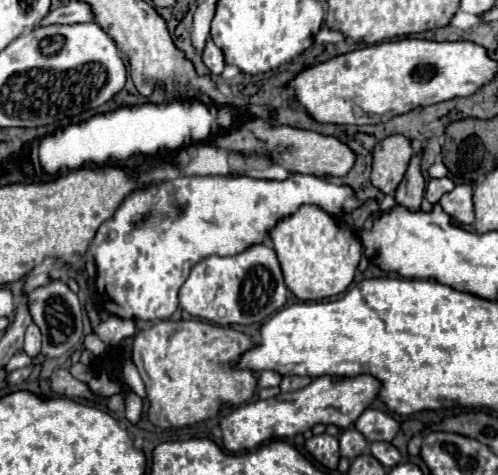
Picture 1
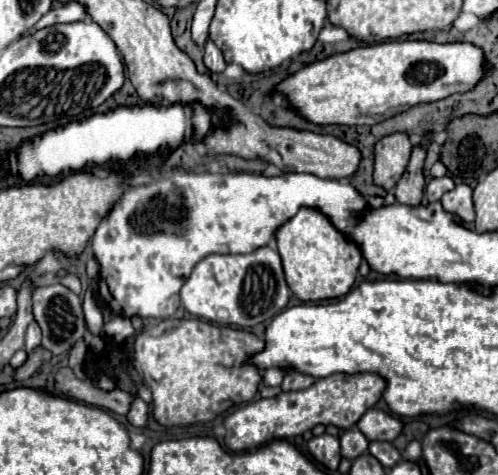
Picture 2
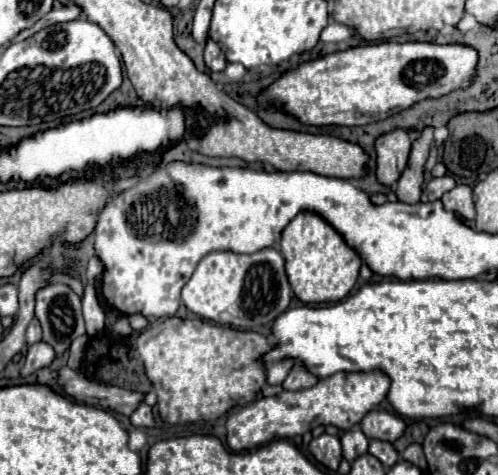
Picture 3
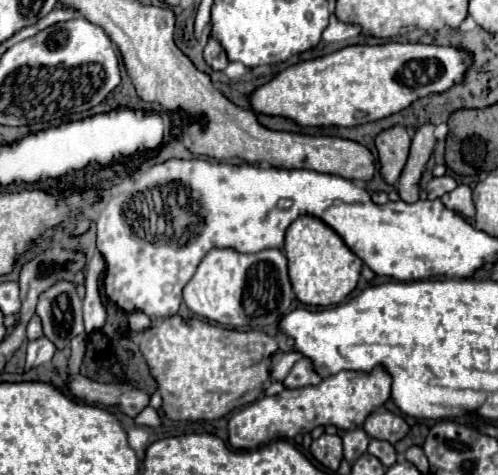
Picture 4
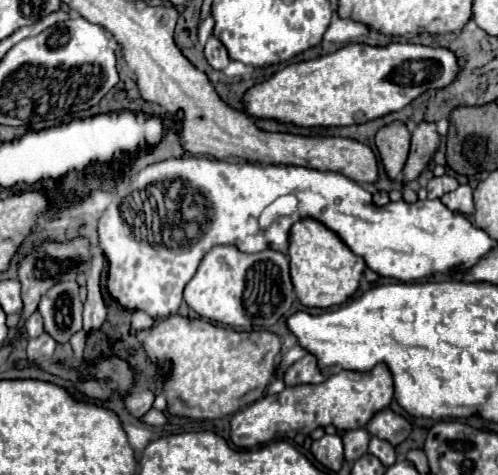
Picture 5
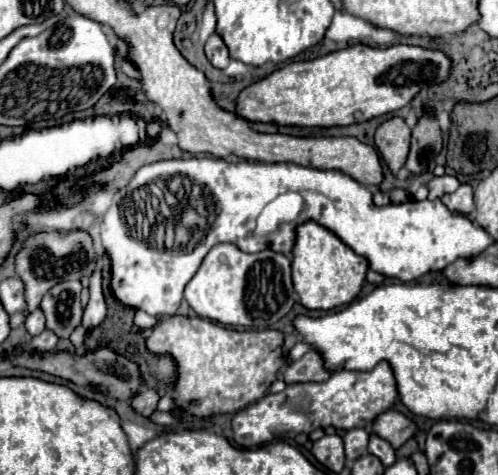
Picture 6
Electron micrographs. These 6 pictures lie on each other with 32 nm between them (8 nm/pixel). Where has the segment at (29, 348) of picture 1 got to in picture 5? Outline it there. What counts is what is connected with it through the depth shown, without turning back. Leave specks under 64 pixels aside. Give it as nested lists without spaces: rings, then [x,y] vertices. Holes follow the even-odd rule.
[[[34,312],[28,320],[26,320],[26,332],[30,338],[36,338],[44,332],[44,320],[40,320],[40,312]]]

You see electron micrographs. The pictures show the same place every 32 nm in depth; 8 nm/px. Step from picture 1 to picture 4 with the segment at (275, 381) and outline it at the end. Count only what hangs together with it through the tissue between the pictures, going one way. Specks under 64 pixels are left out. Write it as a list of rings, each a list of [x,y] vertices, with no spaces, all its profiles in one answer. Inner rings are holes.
[[[295,351],[278,352],[273,358],[273,364],[270,376],[273,381],[283,381],[288,375],[292,366],[300,359],[302,355]]]

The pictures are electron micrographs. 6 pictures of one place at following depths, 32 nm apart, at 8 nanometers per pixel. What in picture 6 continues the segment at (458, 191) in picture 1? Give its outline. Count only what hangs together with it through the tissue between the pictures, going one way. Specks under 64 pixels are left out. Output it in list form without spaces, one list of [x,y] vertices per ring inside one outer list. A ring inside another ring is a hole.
[[[462,184],[456,192],[442,196],[442,202],[446,204],[448,210],[452,212],[460,212],[460,214],[470,214],[474,210],[474,202],[472,202],[472,186],[470,184]]]

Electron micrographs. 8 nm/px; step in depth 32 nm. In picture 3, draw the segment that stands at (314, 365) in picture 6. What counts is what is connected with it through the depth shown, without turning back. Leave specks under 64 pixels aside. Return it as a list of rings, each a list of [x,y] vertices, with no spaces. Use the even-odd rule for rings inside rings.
[[[294,364],[294,368],[290,370],[290,374],[282,382],[282,386],[284,386],[284,390],[300,390],[300,388],[314,386],[316,382],[318,382],[318,378],[312,376],[302,364]]]

